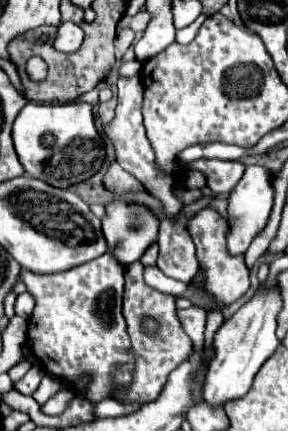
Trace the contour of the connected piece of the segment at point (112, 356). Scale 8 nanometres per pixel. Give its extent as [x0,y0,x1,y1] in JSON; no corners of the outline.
[19,254,135,402]

